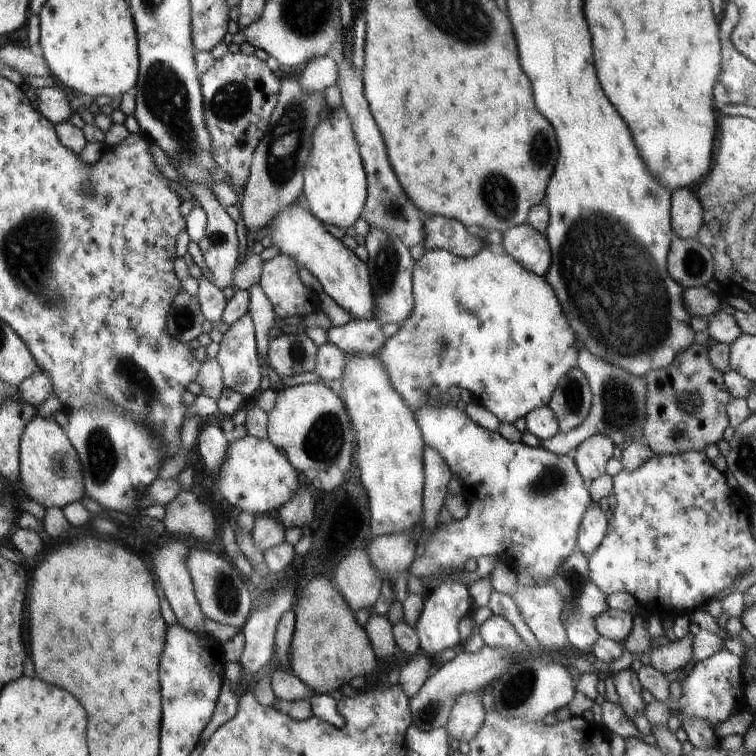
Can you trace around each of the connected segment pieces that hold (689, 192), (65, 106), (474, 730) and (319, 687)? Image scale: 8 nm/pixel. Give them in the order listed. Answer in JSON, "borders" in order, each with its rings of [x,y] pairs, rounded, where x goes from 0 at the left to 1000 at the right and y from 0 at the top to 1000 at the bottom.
{"borders":[[[[901,249],[888,254],[888,298],[901,316],[921,316],[931,302],[931,276],[917,250]]],[[[71,115],[40,118],[46,142],[73,165],[93,159],[98,144],[91,130],[79,118]]],[[[616,915],[604,923],[587,962],[595,978],[620,983],[638,963],[640,951],[642,935],[635,918]]],[[[419,762],[410,767],[399,782],[399,790],[392,803],[386,804],[390,812],[390,832],[382,860],[382,876],[388,892],[407,906],[415,918],[437,919],[437,914],[451,913],[454,907],[462,906],[466,897],[481,896],[495,889],[497,869],[492,853],[483,832],[470,819],[468,810],[458,799],[455,790],[439,778],[439,772],[429,762]]]]}

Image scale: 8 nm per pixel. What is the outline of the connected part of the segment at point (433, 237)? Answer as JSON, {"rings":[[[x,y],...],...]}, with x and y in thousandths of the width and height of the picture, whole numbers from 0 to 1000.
{"rings":[[[585,284],[561,288],[560,306],[563,329],[591,329],[611,341],[627,339],[644,321],[626,312],[606,291]]]}

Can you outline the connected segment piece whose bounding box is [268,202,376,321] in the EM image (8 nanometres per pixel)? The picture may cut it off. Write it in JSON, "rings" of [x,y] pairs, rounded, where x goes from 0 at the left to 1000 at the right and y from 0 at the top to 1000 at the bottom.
{"rings":[[[392,267],[376,274],[354,296],[362,296],[361,324],[372,333],[388,341],[397,353],[411,360],[427,378],[431,388],[464,423],[491,425],[497,422],[496,397],[489,373],[487,353],[470,333],[460,329],[450,316],[434,308],[426,292],[422,292],[410,279],[393,271]]]}

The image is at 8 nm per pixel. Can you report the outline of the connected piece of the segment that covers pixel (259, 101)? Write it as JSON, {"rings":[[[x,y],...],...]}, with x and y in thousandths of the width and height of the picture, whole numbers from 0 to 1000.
{"rings":[[[300,70],[271,95],[263,99],[266,123],[269,127],[269,144],[271,151],[271,168],[275,168],[282,190],[282,210],[287,217],[286,222],[292,222],[306,239],[316,247],[323,247],[331,230],[331,216],[344,190],[344,185],[351,180],[357,155],[368,138],[369,114],[372,104],[361,97],[352,81],[347,81],[339,73],[323,73],[315,70]]]}

